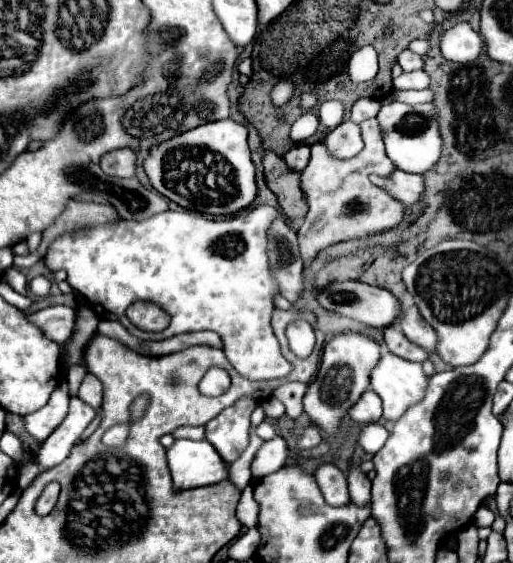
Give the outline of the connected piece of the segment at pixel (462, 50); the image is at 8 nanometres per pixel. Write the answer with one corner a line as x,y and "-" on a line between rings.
456,22
440,34
440,52
446,60
458,64
474,62
482,52
482,36
468,22

